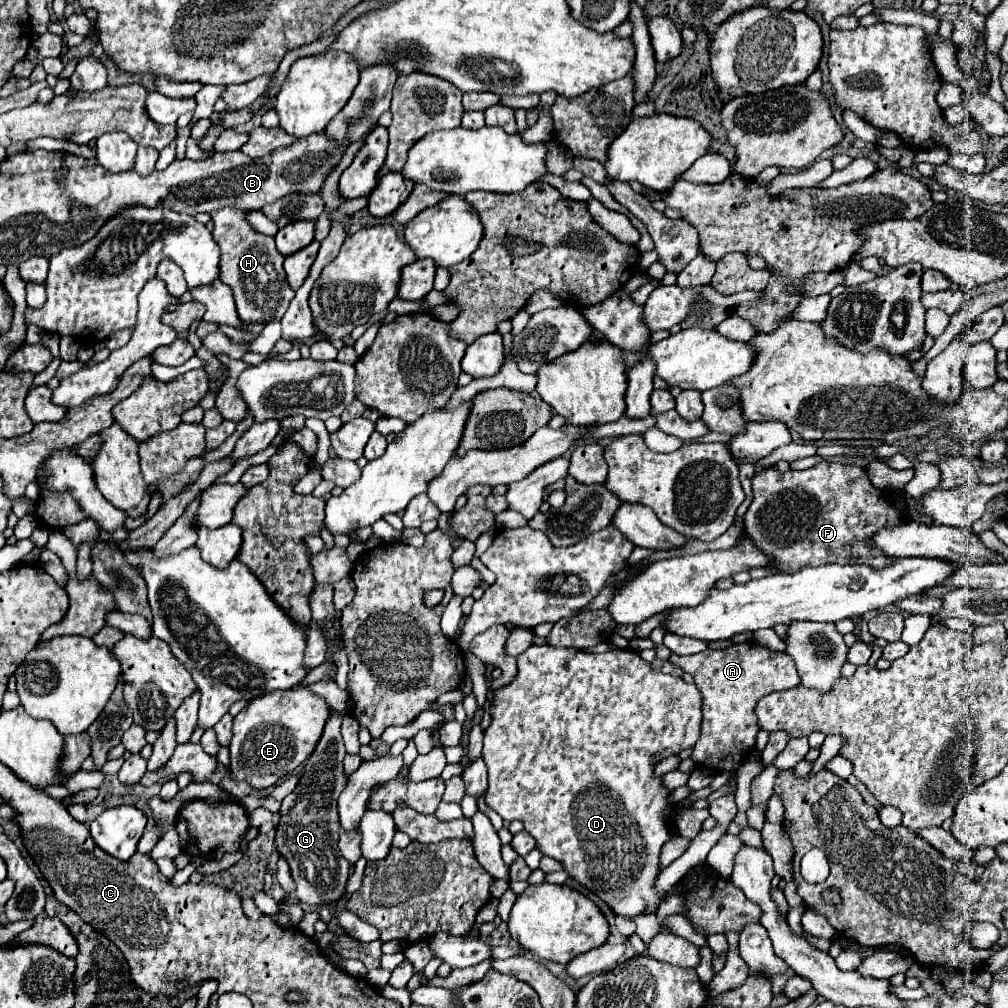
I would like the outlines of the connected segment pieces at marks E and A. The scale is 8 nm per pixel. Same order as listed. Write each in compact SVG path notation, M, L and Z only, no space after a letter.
M293 688L293 690L273 690L265 696L259 696L251 700L235 718L233 718L233 738L231 738L231 764L229 772L231 778L237 782L247 782L257 790L265 790L269 786L275 786L279 780L283 780L287 774L291 774L297 766L301 766L307 756L313 752L321 732L323 724L327 722L329 706L325 700L317 694L311 694L307 688Z
M755 642L733 644L725 650L707 648L691 656L671 654L669 660L683 672L689 672L703 694L705 726L699 742L693 746L691 760L697 766L713 772L735 774L743 758L755 748L755 738L759 732L759 724L755 720L757 700L771 692L789 690L801 684L795 664L785 652L775 652Z

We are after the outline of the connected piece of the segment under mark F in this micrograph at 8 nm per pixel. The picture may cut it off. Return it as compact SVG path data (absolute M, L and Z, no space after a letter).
M821 462L809 470L789 470L781 474L777 468L765 468L761 472L755 472L751 478L753 486L753 502L745 514L745 532L763 548L769 552L769 556L775 556L779 560L779 570L793 572L803 566L819 566L825 562L837 562L837 564L871 564L871 566L883 566L887 564L887 556L881 552L869 552L869 548L847 548L847 544L855 544L859 538L871 536L871 532L877 532L883 528L883 524L899 524L901 514L893 508L893 498L885 492L877 490L869 478L865 468L857 466L843 466L835 462Z

